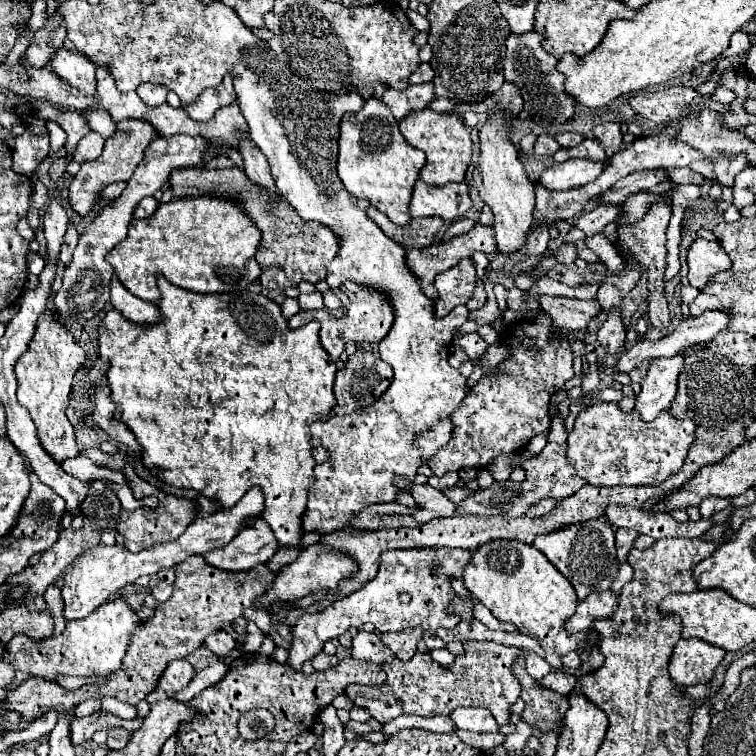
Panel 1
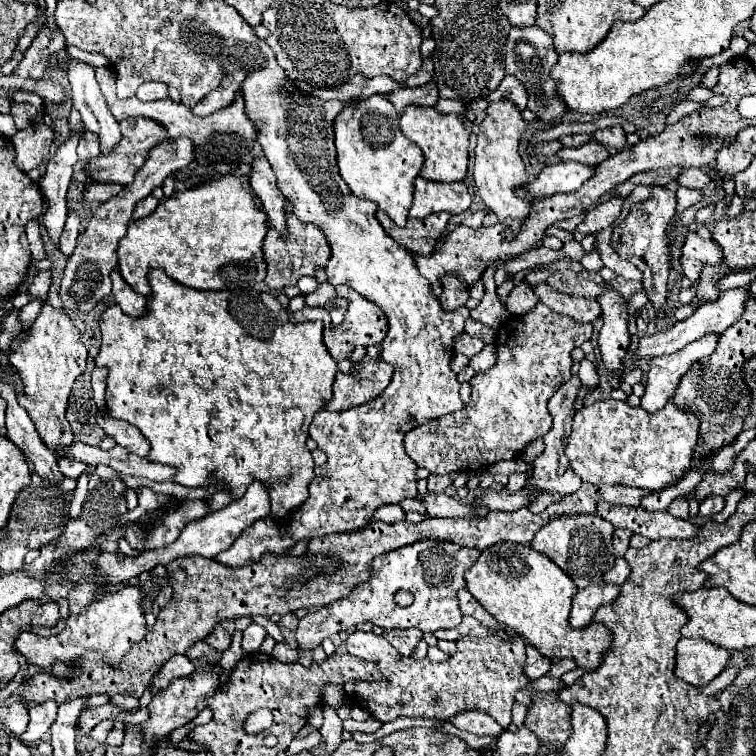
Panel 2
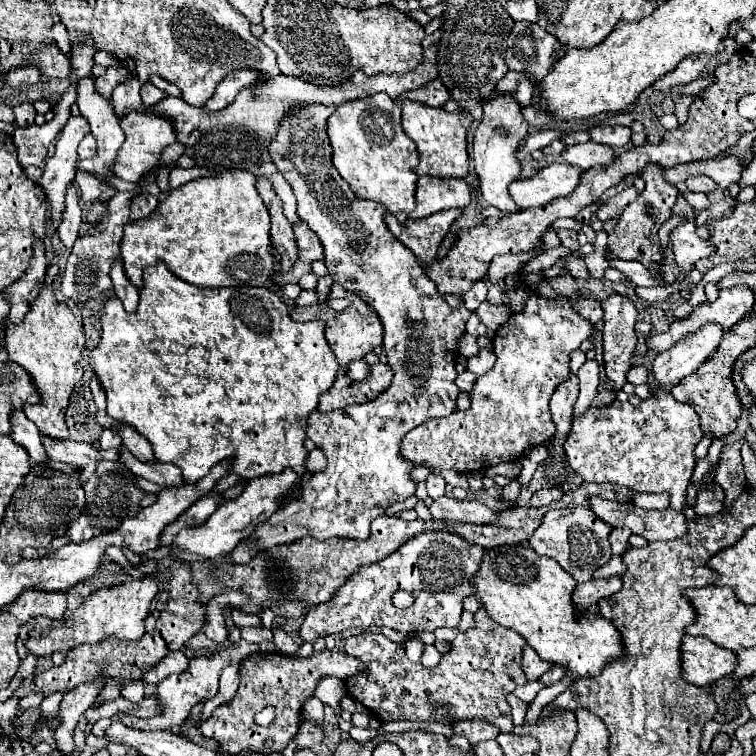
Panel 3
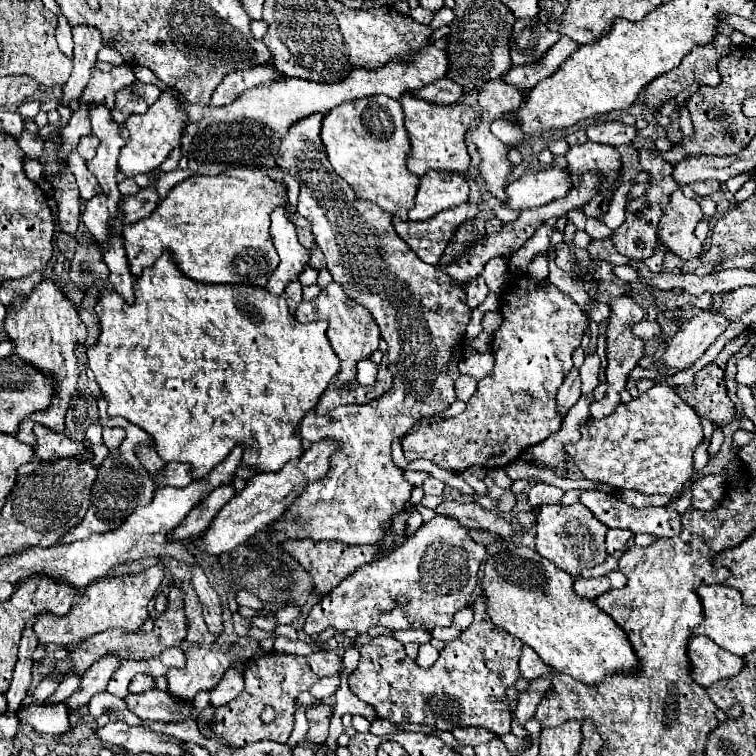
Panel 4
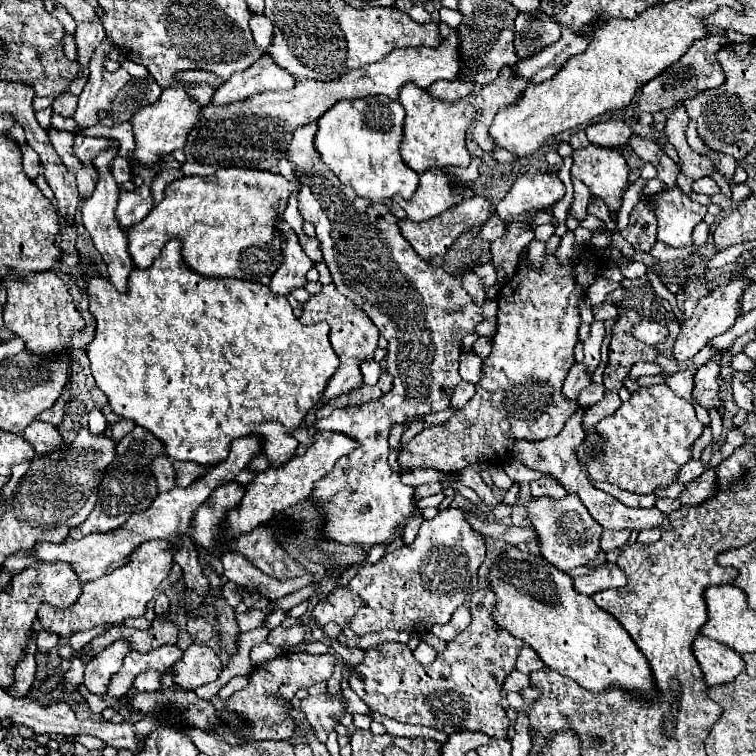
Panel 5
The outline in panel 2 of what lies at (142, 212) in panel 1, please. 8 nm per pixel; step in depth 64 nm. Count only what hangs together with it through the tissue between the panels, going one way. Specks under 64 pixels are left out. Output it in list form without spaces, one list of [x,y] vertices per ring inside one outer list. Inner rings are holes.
[[[146,196],[142,202],[138,202],[138,206],[136,206],[136,210],[134,210],[132,218],[134,218],[134,220],[146,218],[148,214],[152,214],[152,212],[156,210],[156,206],[158,206],[158,200],[156,200],[154,196]]]

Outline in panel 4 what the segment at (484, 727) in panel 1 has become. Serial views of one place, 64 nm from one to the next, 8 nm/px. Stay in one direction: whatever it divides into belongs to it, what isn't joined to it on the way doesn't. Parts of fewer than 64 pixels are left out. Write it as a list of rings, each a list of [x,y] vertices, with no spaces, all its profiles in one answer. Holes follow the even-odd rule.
[[[476,726],[458,728],[458,730],[452,730],[452,734],[454,734],[454,738],[460,744],[470,744],[470,746],[478,746],[478,744],[484,744],[484,742],[496,738],[494,732],[490,732],[490,730],[478,730]]]

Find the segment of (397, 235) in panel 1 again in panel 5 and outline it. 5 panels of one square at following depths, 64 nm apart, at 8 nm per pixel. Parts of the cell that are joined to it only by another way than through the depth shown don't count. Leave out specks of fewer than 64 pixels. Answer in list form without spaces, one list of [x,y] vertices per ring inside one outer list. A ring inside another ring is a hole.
[[[474,196],[474,198],[466,198],[462,200],[458,206],[452,206],[450,210],[446,210],[446,214],[434,216],[426,222],[412,222],[412,220],[398,220],[398,228],[402,232],[402,236],[410,242],[410,246],[416,250],[416,254],[422,260],[430,260],[434,256],[444,256],[446,250],[452,246],[452,242],[466,230],[470,230],[472,226],[480,226],[490,218],[490,202],[484,196]]]

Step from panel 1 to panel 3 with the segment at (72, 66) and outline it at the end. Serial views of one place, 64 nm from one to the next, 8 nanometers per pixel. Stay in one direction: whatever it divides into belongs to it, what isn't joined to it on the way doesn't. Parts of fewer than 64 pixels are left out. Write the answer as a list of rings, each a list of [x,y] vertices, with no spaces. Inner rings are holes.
[[[92,76],[80,78],[80,80],[76,82],[76,92],[78,92],[76,104],[78,104],[78,108],[80,108],[80,114],[88,120],[90,132],[92,132],[92,134],[96,136],[96,140],[98,140],[98,154],[96,154],[92,160],[80,160],[80,162],[78,162],[78,168],[82,168],[82,170],[86,170],[86,172],[90,172],[90,174],[94,174],[94,176],[100,176],[100,178],[110,178],[110,176],[112,176],[110,168],[112,168],[112,164],[114,164],[116,152],[118,152],[118,148],[120,148],[122,142],[124,142],[124,132],[122,132],[122,128],[120,128],[120,124],[118,124],[118,116],[114,114],[110,102],[104,100],[104,98],[98,94]]]

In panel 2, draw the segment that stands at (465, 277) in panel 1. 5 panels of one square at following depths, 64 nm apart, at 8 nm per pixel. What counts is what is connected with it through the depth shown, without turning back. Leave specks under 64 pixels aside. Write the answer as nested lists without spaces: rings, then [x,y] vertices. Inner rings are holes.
[[[446,274],[446,278],[442,278],[442,294],[438,298],[442,310],[448,312],[464,306],[466,300],[470,298],[468,288],[470,286],[466,286],[466,282],[460,282],[460,278],[454,278],[454,274]]]

